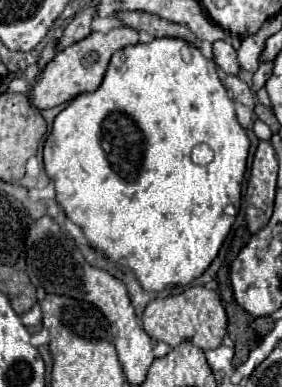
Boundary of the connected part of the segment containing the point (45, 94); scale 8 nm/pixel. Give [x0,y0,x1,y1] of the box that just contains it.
[32,26,140,110]

